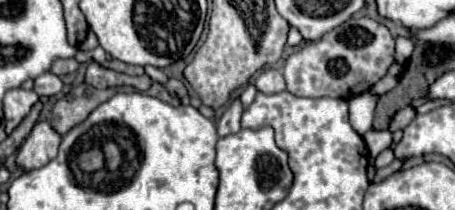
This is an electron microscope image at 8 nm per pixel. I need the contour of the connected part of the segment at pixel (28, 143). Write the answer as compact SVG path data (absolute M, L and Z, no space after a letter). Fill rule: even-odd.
M38 121L18 151L18 165L22 169L38 169L52 161L58 153L60 135L50 121Z

